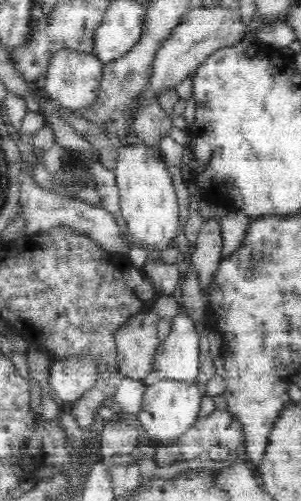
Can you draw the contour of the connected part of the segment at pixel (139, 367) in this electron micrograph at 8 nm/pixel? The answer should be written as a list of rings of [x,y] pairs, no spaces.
[[[149,309],[131,314],[122,325],[114,327],[116,369],[123,377],[147,381],[154,347],[158,345],[160,317]]]

